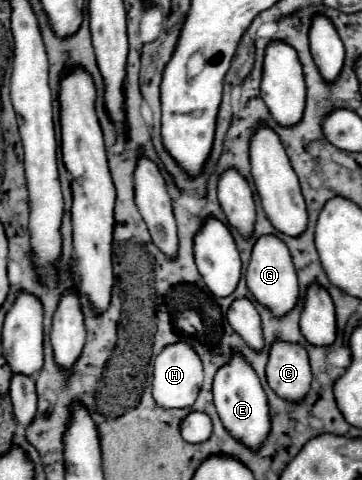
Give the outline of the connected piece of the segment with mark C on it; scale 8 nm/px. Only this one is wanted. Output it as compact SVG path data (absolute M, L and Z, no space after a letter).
M274 341L268 355L266 377L268 385L280 397L302 401L312 381L306 349L294 341Z

